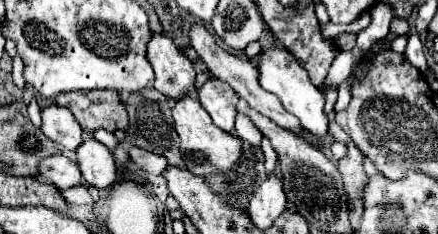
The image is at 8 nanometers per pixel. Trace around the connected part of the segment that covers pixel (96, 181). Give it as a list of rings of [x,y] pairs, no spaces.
[[[87,138],[77,148],[77,164],[83,178],[95,188],[111,188],[117,180],[117,168],[111,150],[95,138]]]

